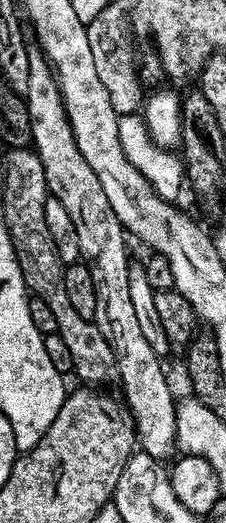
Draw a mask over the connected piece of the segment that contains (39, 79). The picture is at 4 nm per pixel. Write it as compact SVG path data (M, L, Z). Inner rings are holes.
M32 52L28 56L30 78L22 92L30 114L31 147L42 162L42 170L46 170L48 195L62 202L63 209L69 214L74 230L77 231L79 259L94 278L96 325L116 359L114 372L117 377L120 375L120 384L124 387L123 403L136 421L139 447L154 459L167 461L167 456L176 448L177 401L172 400L168 376L160 365L163 364L162 358L150 350L150 342L146 342L142 329L138 327L138 318L134 315L128 273L129 237L122 222L118 222L118 214L114 214L114 209L110 207L110 198L106 198L102 191L98 174L90 170L90 162L86 162L86 158L82 158L82 150L78 150L78 142L74 140L74 130L64 109L64 99L52 65L39 53Z

